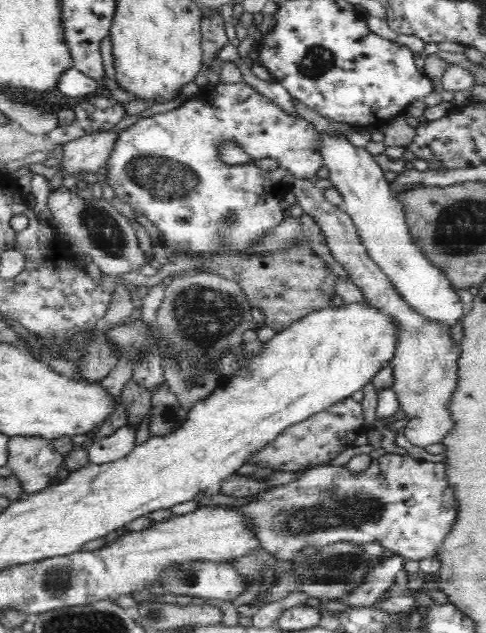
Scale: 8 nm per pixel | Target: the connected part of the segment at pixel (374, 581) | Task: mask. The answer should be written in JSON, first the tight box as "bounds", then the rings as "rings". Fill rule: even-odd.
{"bounds":[337,553,405,608],"rings":[[[395,553],[386,558],[381,557],[370,570],[361,587],[337,600],[341,599],[353,608],[373,606],[395,584],[397,573],[405,570],[405,558]]]}

